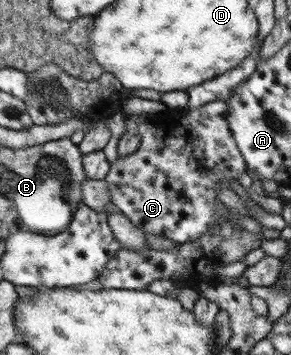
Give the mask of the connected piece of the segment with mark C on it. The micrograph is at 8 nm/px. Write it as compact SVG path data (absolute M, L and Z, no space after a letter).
M212 101L207 102L204 106L199 108L186 108L187 112L182 112L177 108L167 108L161 115L154 115L152 118L148 117L148 122L135 120L136 116L126 116L125 126L127 132L135 132L139 138L138 148L128 156L118 156L117 159L110 164L106 176L103 178L107 182L107 187L109 190L109 197L114 204L118 207L120 213L122 213L128 220L139 228L144 234L159 234L164 238L169 238L175 243L180 244L182 242L192 242L198 237L202 236L213 230L217 220L224 218L222 214L221 202L216 198L217 190L221 184L223 186L229 186L230 181L228 180L238 180L238 177L242 172L245 172L245 164L241 154L238 152L237 146L235 145L234 139L232 138L229 126L226 120L226 101Z

